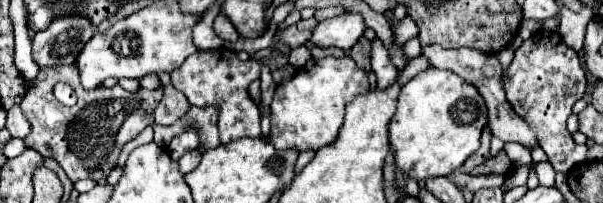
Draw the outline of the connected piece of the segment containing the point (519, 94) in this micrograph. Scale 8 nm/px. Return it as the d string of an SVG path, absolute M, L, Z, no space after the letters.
M536 32L532 38L524 40L514 52L514 60L508 68L510 82L506 84L506 98L514 112L534 130L538 144L548 156L548 162L556 172L566 174L576 164L586 162L586 144L576 144L572 134L566 130L566 118L572 114L576 100L584 96L586 72L580 64L578 54L568 48L558 32Z

